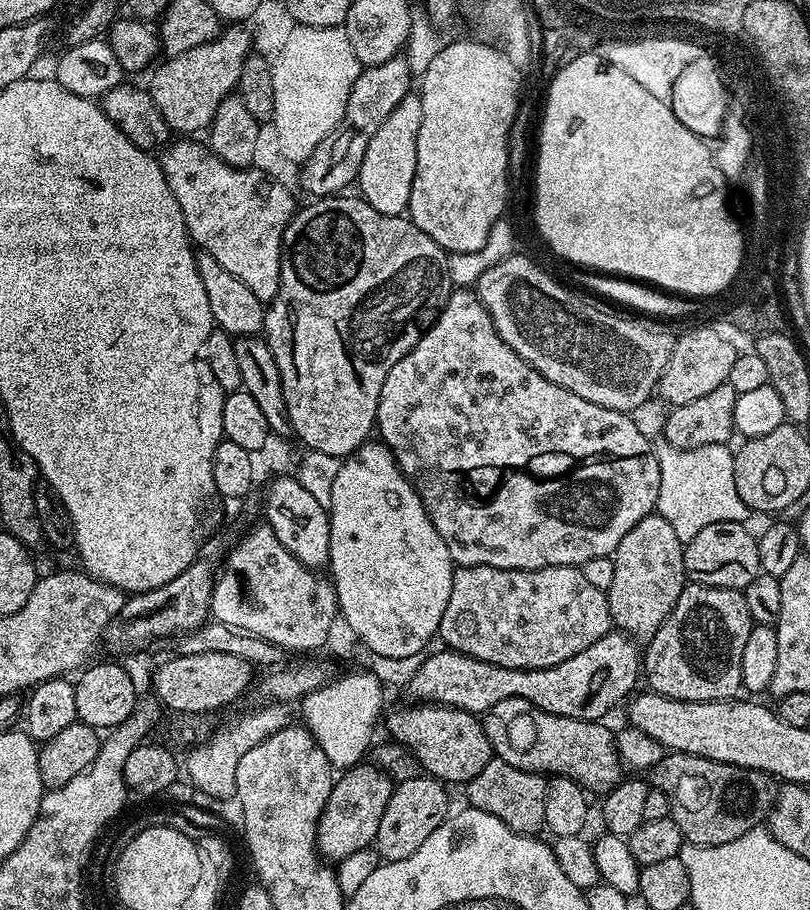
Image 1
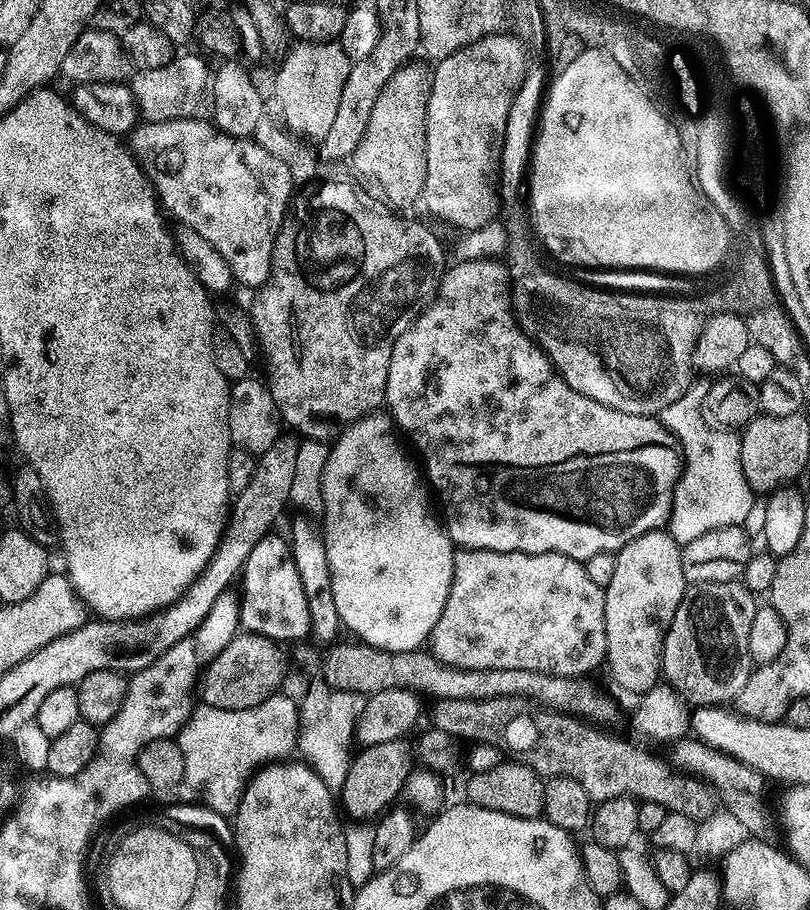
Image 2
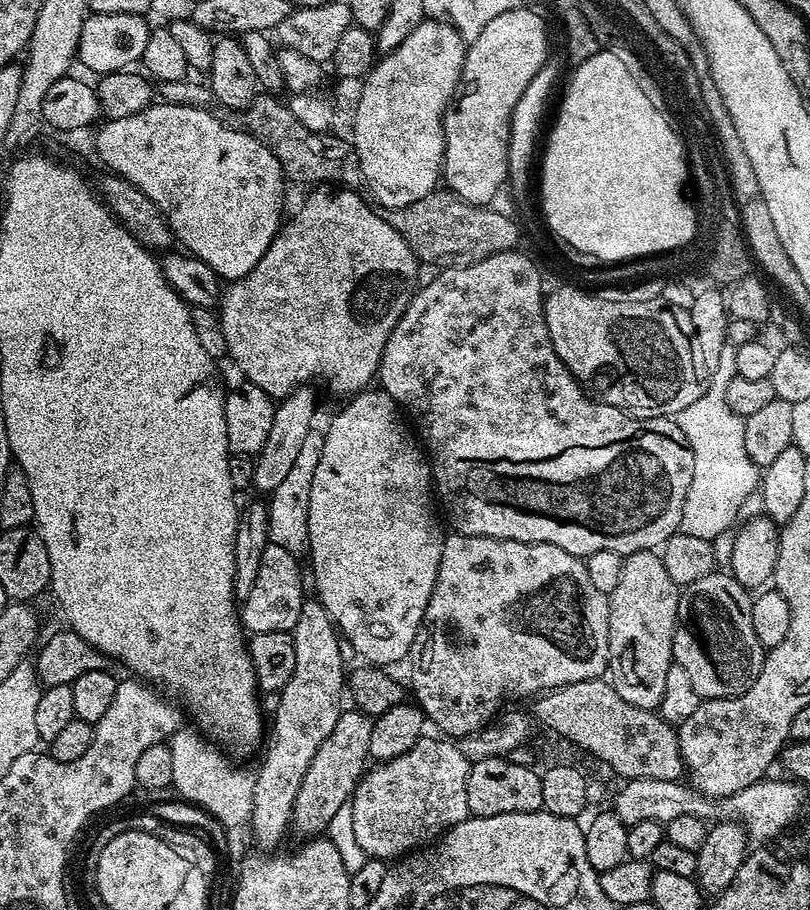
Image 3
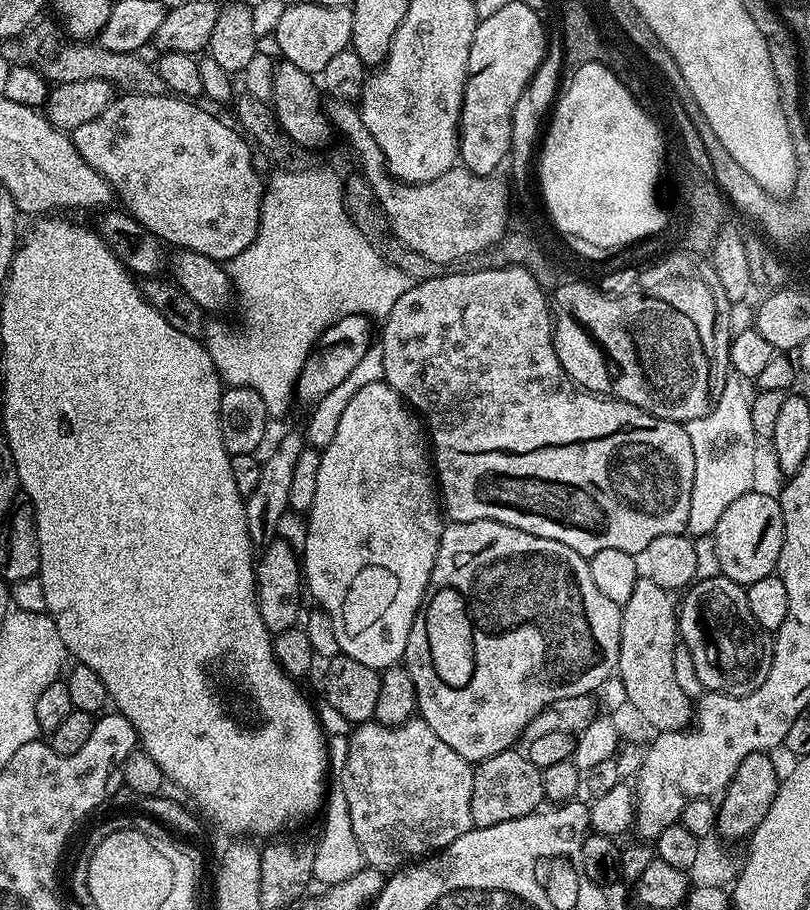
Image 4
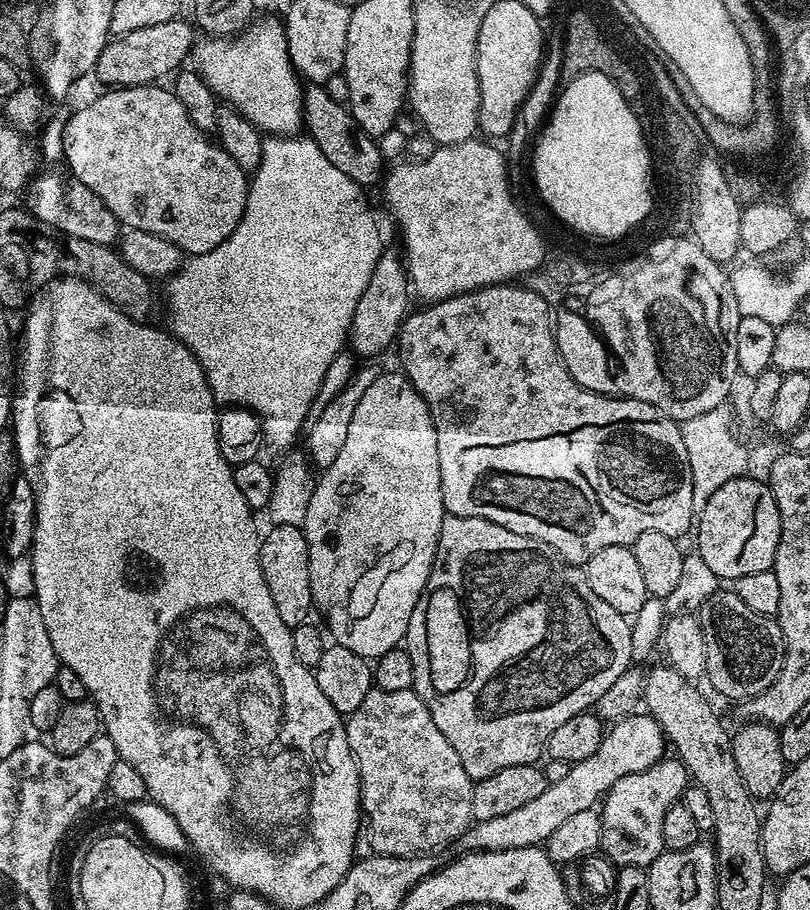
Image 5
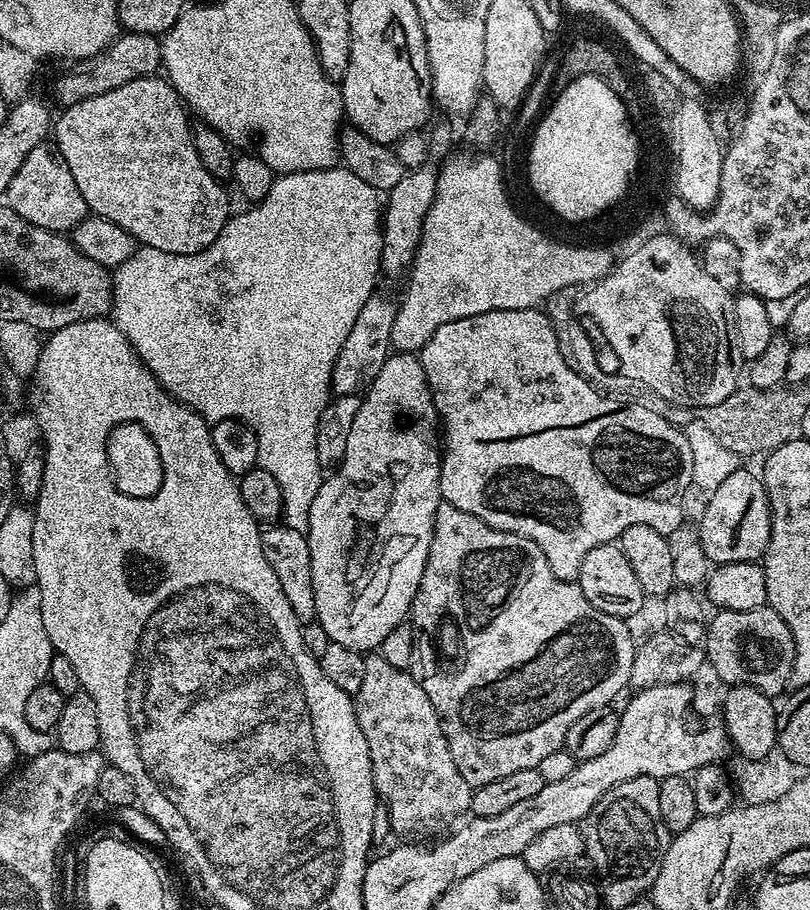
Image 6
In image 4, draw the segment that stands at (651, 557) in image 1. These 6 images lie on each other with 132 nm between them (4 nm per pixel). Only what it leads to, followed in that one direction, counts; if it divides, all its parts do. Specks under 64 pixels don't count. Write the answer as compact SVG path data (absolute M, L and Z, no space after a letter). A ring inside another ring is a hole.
M647 578L637 579L634 594L630 594L630 602L623 604L620 614L620 653L616 672L624 687L623 699L632 703L646 722L659 730L684 730L694 720L693 697L686 695L674 678L674 650L678 646L678 604L675 599L672 601L672 596L673 593L658 586L658 582Z

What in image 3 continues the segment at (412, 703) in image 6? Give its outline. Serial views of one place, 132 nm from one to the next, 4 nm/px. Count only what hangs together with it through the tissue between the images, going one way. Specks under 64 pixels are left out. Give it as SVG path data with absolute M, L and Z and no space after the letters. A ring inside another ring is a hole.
M431 734L425 735L410 750L406 750L406 754L398 754L398 758L393 760L373 763L361 776L350 803L354 814L354 835L365 857L395 861L433 843L449 828L468 819L466 778L469 760L463 756L456 742L448 738L440 739L444 740L435 740Z

